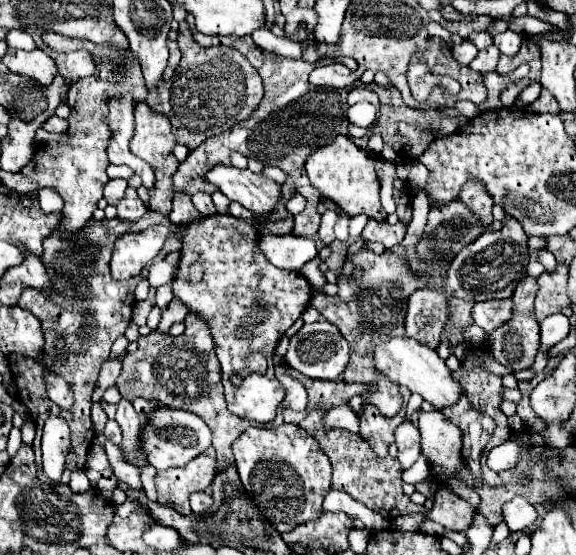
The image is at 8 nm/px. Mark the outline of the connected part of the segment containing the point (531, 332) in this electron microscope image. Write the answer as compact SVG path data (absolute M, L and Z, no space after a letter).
M525 277L515 293L513 293L513 303L515 303L515 309L513 309L513 319L509 323L505 323L503 327L495 329L493 331L493 337L491 337L491 353L493 357L503 363L503 365L509 365L513 371L519 371L519 369L529 369L533 365L533 359L535 359L535 353L539 349L539 323L535 319L535 311L533 311L533 301L535 301L535 293L537 293L537 279L535 277Z

